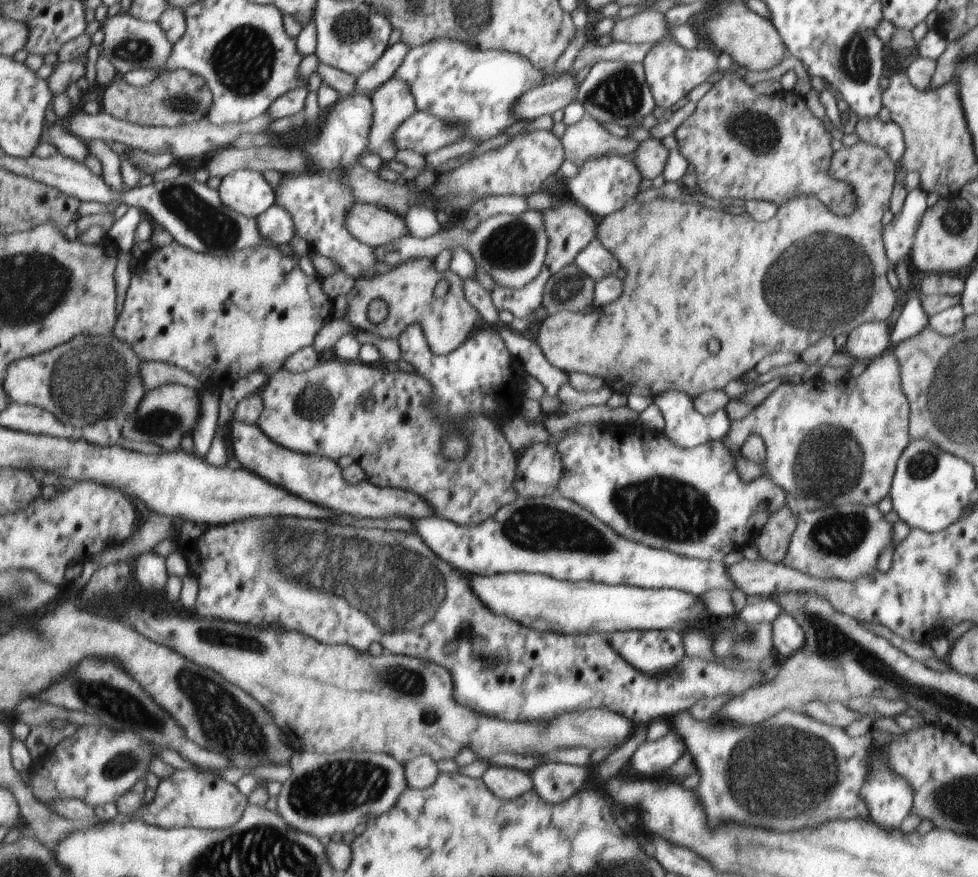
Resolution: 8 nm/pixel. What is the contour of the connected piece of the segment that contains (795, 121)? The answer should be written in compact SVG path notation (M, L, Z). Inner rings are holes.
M727 74L718 82L714 83L712 88L700 98L696 105L696 110L676 128L674 134L678 141L680 154L694 166L693 172L696 173L698 188L702 188L704 194L710 196L710 198L717 199L719 202L721 200L728 200L728 198L732 198L732 200L742 198L742 200L745 201L768 201L780 206L781 204L786 204L788 200L798 198L798 196L816 196L830 212L838 216L848 216L856 210L856 193L850 184L835 180L831 177L830 173L832 156L836 154L836 148L832 148L832 139L834 139L832 137L832 131L836 129L839 124L840 122L833 122L829 119L818 120L808 108L808 96L800 95L800 92L794 90L784 91L776 88L772 95L763 96L756 94L756 90L744 82L744 77L738 76L738 74Z

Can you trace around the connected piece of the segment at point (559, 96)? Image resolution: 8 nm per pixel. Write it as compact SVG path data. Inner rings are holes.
M563 74L554 81L536 86L524 96L520 96L520 100L512 108L512 114L518 120L533 120L542 114L554 116L577 100L579 88L576 74Z

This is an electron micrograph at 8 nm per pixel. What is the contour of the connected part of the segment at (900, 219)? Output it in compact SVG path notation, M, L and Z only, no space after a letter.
M920 186L907 192L905 209L894 214L891 222L884 227L884 244L887 245L888 260L892 264L907 260L914 242L919 215L925 209L928 193Z

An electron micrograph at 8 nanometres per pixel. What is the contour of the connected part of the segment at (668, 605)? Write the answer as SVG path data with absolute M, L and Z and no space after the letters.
M507 573L507 574L496 574L492 576L482 576L482 575L472 575L467 574L468 580L472 580L472 584L476 584L476 592L480 592L480 596L484 596L484 604L490 604L492 606L492 612L496 616L508 616L510 620L526 626L526 628L531 628L532 630L538 632L553 632L553 633L564 633L565 635L590 635L594 633L602 634L612 634L616 631L630 631L630 630L652 630L652 629L675 629L678 630L682 622L698 622L701 623L701 627L704 627L703 621L709 618L710 612L706 608L706 604L700 600L699 596L694 596L694 594L688 594L688 592L682 592L681 590L674 590L669 588L661 589L647 589L640 588L639 586L628 586L628 585L607 585L607 584L596 584L592 581L564 581L552 578L552 576L546 576L542 573Z

